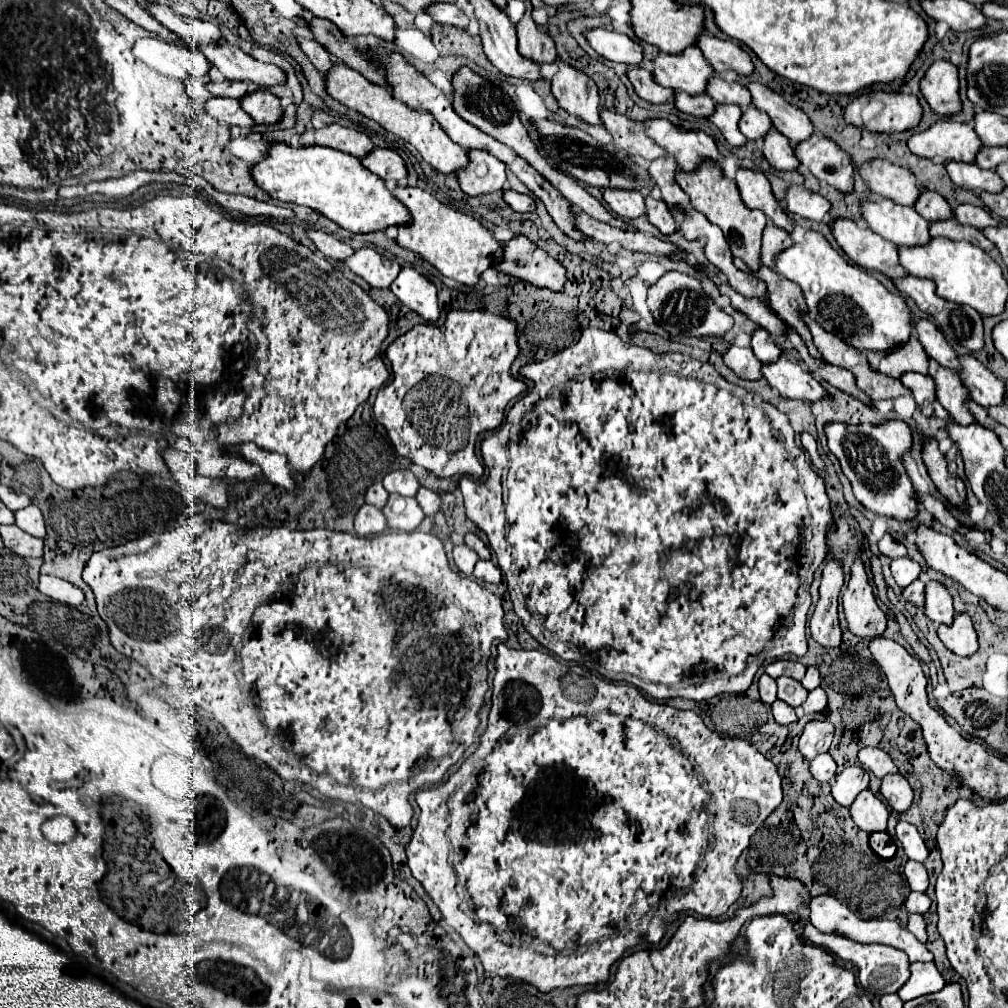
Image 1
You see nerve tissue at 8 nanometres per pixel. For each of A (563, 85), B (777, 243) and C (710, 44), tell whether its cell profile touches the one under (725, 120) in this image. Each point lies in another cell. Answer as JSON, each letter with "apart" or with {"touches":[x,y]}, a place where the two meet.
{"A":"apart","B":"apart","C":"apart"}

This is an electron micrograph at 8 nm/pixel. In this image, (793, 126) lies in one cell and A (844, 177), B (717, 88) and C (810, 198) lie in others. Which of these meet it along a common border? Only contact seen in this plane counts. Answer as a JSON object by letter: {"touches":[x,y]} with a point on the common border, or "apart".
{"A":{"touches":[805,139]},"B":{"touches":[750,95]},"C":"apart"}

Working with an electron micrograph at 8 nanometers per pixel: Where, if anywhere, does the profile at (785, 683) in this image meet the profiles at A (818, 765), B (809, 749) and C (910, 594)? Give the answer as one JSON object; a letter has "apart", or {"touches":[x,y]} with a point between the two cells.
{"A":"apart","B":"apart","C":"apart"}

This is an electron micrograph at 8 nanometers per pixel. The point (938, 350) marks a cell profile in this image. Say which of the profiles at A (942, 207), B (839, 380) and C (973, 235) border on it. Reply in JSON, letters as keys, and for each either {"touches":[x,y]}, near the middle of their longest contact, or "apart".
{"A":"apart","B":"apart","C":"apart"}

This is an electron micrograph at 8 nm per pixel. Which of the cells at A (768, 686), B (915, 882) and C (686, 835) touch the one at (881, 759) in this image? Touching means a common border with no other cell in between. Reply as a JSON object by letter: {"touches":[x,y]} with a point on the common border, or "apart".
{"A":"apart","B":"apart","C":"apart"}

